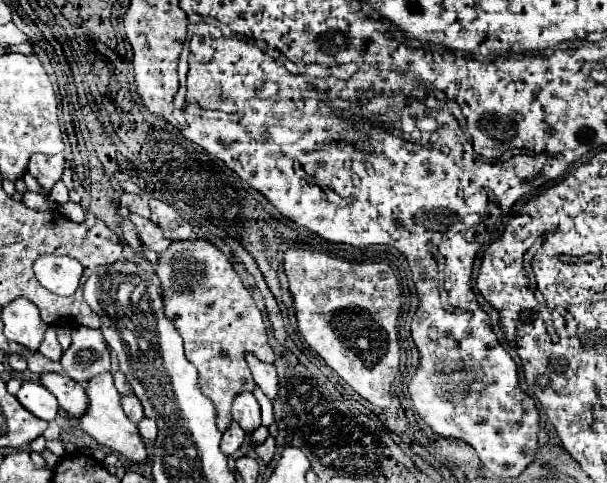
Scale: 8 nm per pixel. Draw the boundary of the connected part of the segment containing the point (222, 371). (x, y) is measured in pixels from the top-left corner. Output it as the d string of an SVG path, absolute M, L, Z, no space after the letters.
M193 239L193 241L173 241L165 253L159 253L159 261L155 273L161 281L161 297L165 305L165 317L175 323L183 341L185 341L185 355L199 371L199 387L201 391L213 401L217 409L217 429L225 433L231 423L231 403L243 391L253 391L255 381L251 377L249 365L245 361L245 353L253 353L257 359L265 363L273 363L273 349L267 343L267 331L263 325L261 311L257 309L251 293L243 287L239 275L235 273L229 259L209 241Z

